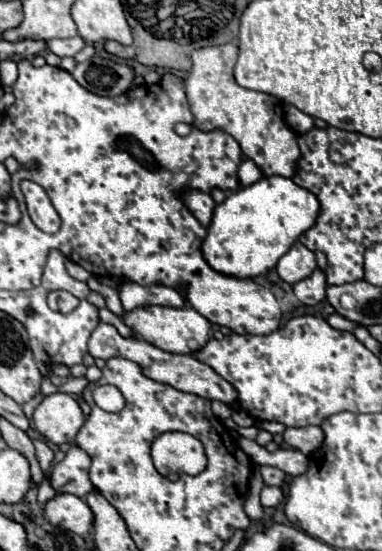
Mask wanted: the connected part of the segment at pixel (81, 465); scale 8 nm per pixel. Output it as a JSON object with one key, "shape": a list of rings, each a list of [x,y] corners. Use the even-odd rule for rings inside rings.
{"shape":[[[73,445],[65,459],[59,461],[51,473],[49,473],[49,483],[57,493],[73,493],[77,497],[83,497],[93,491],[93,485],[89,481],[89,467],[91,467],[91,457]]]}

